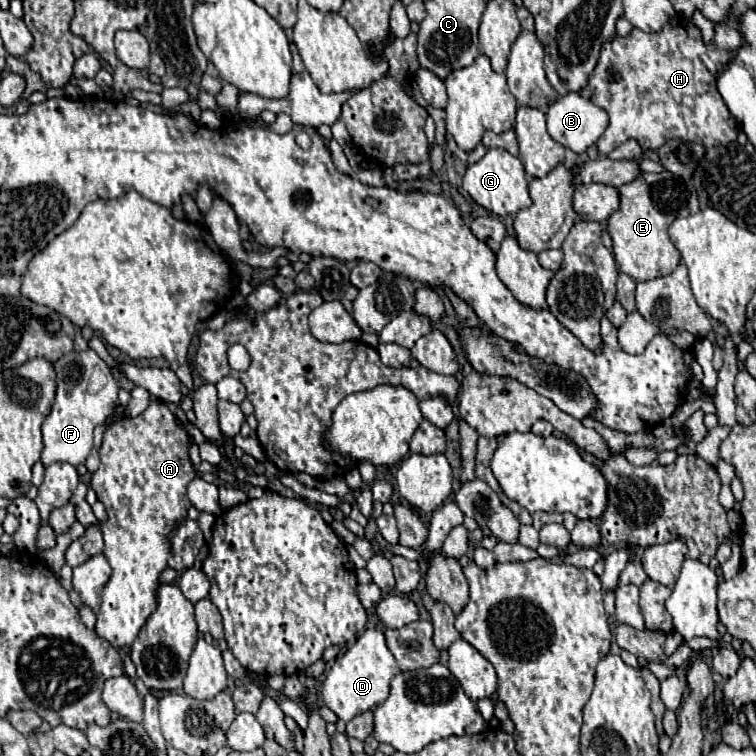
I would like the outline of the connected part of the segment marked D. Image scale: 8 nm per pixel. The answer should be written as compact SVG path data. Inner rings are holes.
M367 628L357 642L331 666L329 674L323 680L321 696L323 702L339 716L339 720L349 722L353 716L373 710L389 696L389 682L399 672L395 656L385 644L385 636L379 628Z

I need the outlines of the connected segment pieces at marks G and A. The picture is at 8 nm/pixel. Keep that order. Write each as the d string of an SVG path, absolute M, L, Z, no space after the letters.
M491 148L491 150L487 150L487 154L479 162L471 164L467 168L467 172L465 172L463 188L471 194L471 198L479 206L483 206L485 210L489 210L489 212L493 212L497 216L515 214L517 210L527 208L531 204L523 164L521 164L521 160L517 156L511 156L503 148Z
M153 402L143 410L139 416L123 416L117 424L105 430L103 446L99 450L101 466L91 478L91 488L97 492L97 498L105 504L107 520L99 522L103 540L105 540L105 558L113 568L113 574L103 588L101 596L101 610L97 614L97 626L95 632L115 644L115 648L131 646L137 638L141 626L147 622L147 618L157 608L157 586L159 576L167 568L167 560L171 556L169 540L173 534L173 528L187 518L187 510L191 508L191 502L187 498L187 484L197 478L197 470L189 458L191 438L181 428L173 416L173 412L167 408L167 404Z

